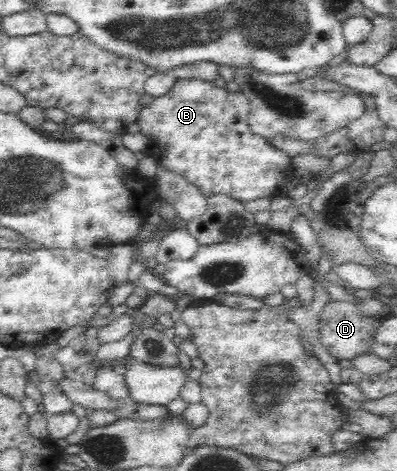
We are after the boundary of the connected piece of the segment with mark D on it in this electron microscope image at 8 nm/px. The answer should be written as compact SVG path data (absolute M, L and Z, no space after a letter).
M330 301L324 311L322 326L320 327L321 341L332 357L338 361L353 361L364 354L373 354L373 349L377 345L374 340L374 331L376 330L378 319L365 316L359 307L348 302Z

